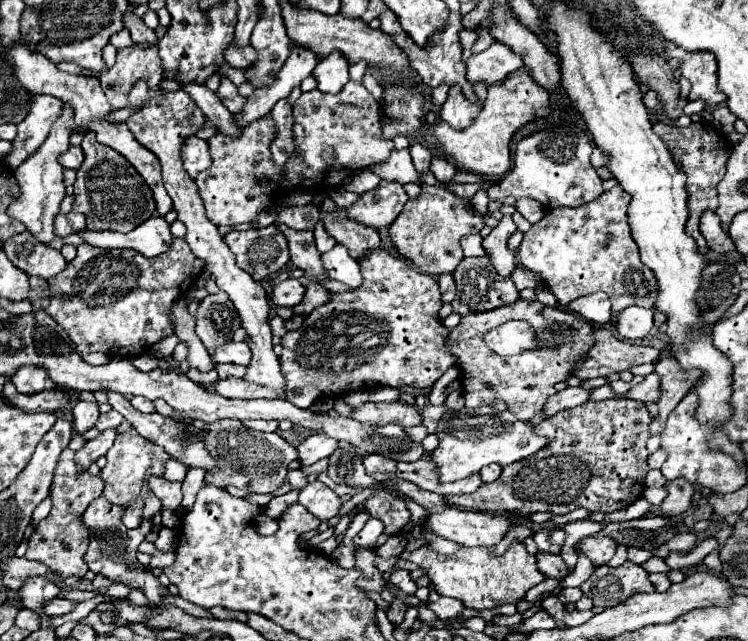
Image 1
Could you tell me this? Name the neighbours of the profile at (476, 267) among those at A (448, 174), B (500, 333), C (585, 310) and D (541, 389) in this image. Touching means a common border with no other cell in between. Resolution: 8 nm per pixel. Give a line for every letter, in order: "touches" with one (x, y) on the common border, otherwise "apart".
A: apart
B: apart
C: apart
D: touches (492, 309)

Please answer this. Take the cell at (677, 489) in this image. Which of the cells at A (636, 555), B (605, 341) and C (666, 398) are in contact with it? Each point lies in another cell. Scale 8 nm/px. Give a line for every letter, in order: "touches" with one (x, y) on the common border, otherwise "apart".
A: apart
B: apart
C: apart

